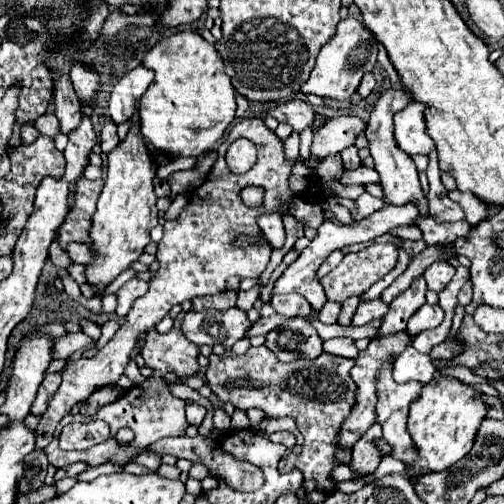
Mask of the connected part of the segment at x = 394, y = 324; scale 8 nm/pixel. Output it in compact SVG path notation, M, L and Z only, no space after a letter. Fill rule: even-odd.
M421 275L421 277L417 277L417 281L413 281L413 283L409 285L407 291L403 291L403 293L391 303L389 313L383 317L379 335L405 331L409 317L411 317L421 305L425 305L425 293L427 293L427 283L425 283L425 279L423 279L423 275Z

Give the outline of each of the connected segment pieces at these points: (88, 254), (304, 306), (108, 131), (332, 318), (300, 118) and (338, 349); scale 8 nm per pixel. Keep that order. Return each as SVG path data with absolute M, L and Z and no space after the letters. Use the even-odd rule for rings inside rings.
M73 243L73 245L69 245L67 247L67 253L69 253L69 257L75 261L75 263L89 263L89 261L93 261L93 257L95 257L95 253L89 249L89 245L83 245L83 243Z
M297 293L277 295L271 299L271 305L283 317L309 317L313 313L313 307L309 305L309 301Z
M107 121L105 125L103 125L103 131L101 131L101 135L99 135L99 139L101 139L101 151L107 155L117 143L119 143L119 137L117 137L117 127L115 127L115 123L113 121Z
M327 301L319 311L318 319L325 325L331 325L338 322L341 312L341 304Z
M299 99L279 103L279 105L271 107L267 113L273 115L277 121L289 123L297 133L301 133L305 127L311 127L315 121L315 115L317 115L309 103L299 101Z
M331 339L331 341L325 341L323 343L323 351L327 353L333 353L333 355L343 355L343 357L351 357L355 359L357 357L357 347L351 339Z

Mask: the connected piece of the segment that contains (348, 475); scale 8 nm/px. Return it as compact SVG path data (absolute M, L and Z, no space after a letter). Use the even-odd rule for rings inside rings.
M340 465L331 473L331 478L337 483L356 478L357 473L353 471L348 465Z

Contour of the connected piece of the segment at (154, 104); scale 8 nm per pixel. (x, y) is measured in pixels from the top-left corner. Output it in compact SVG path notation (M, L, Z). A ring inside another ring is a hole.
M181 31L171 37L163 37L143 59L143 65L155 71L155 79L141 97L141 133L153 143L159 153L169 157L201 157L207 155L215 143L225 135L227 127L235 121L235 89L223 69L223 59L211 43L199 33Z

